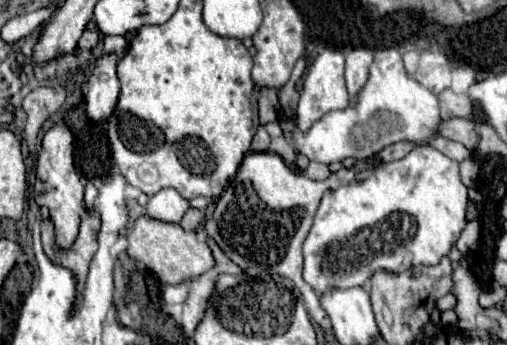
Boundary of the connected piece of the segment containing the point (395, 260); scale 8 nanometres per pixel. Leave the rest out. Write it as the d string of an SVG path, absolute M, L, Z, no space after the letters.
M430 145L414 147L406 157L402 157L398 161L390 161L384 167L376 169L372 173L372 177L368 177L366 181L350 183L350 185L344 185L344 187L340 187L332 193L324 195L324 199L322 199L318 211L316 211L316 219L314 219L314 225L310 229L310 235L304 241L304 281L316 293L322 293L324 289L328 289L328 285L336 285L336 287L342 287L342 289L352 287L352 285L364 285L364 281L370 279L372 273L376 273L376 269L388 269L388 271L400 273L400 269L408 269L408 267L414 267L414 265L436 265L456 245L456 239L458 239L460 231L466 227L466 203L468 203L468 193L466 193L464 183L460 181L458 163L448 159L438 149L432 149Z

